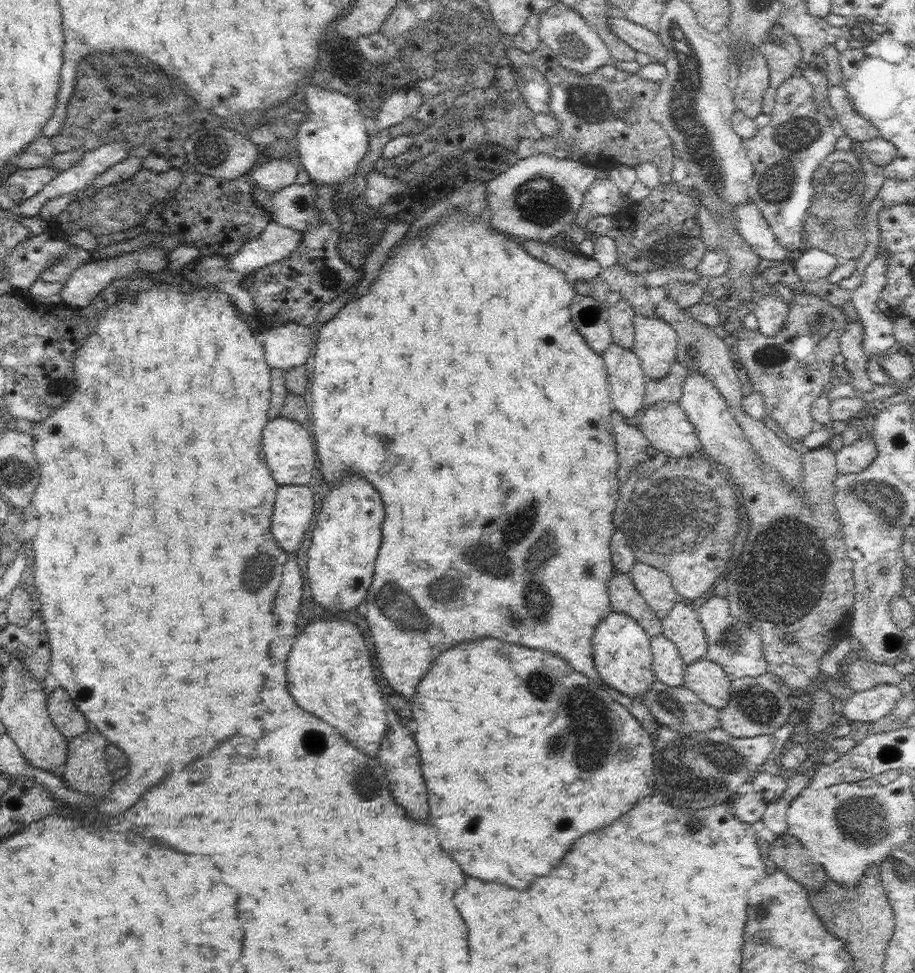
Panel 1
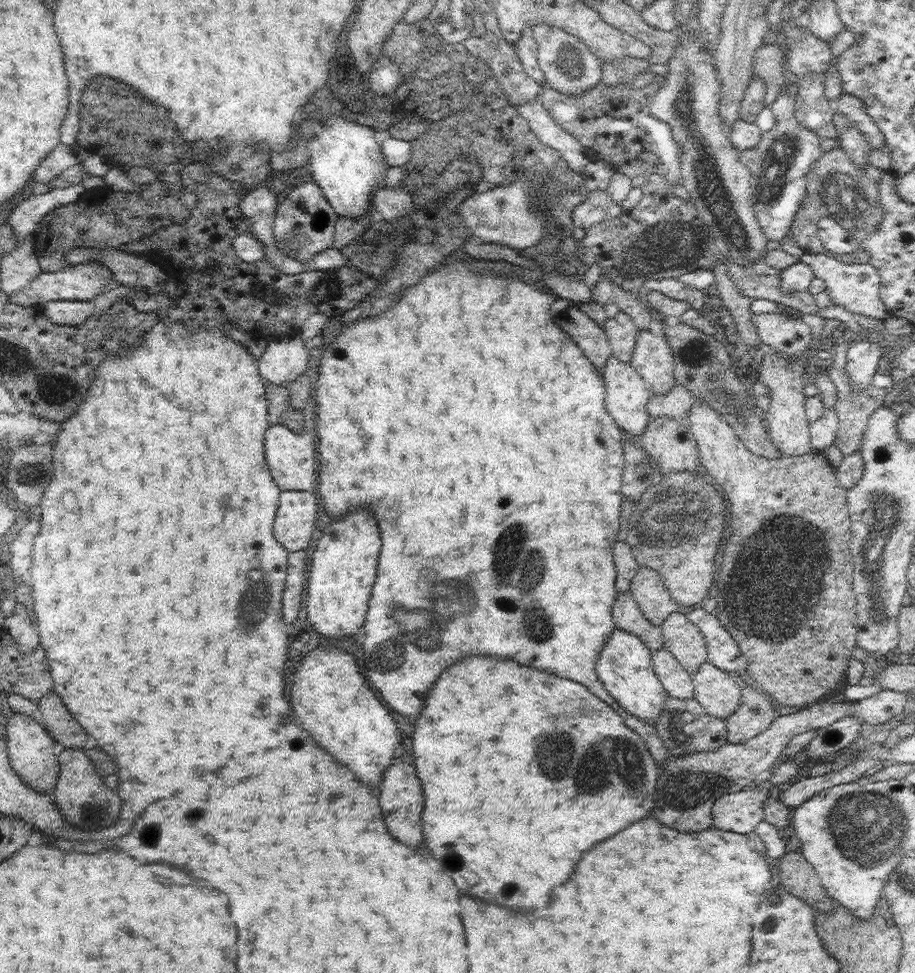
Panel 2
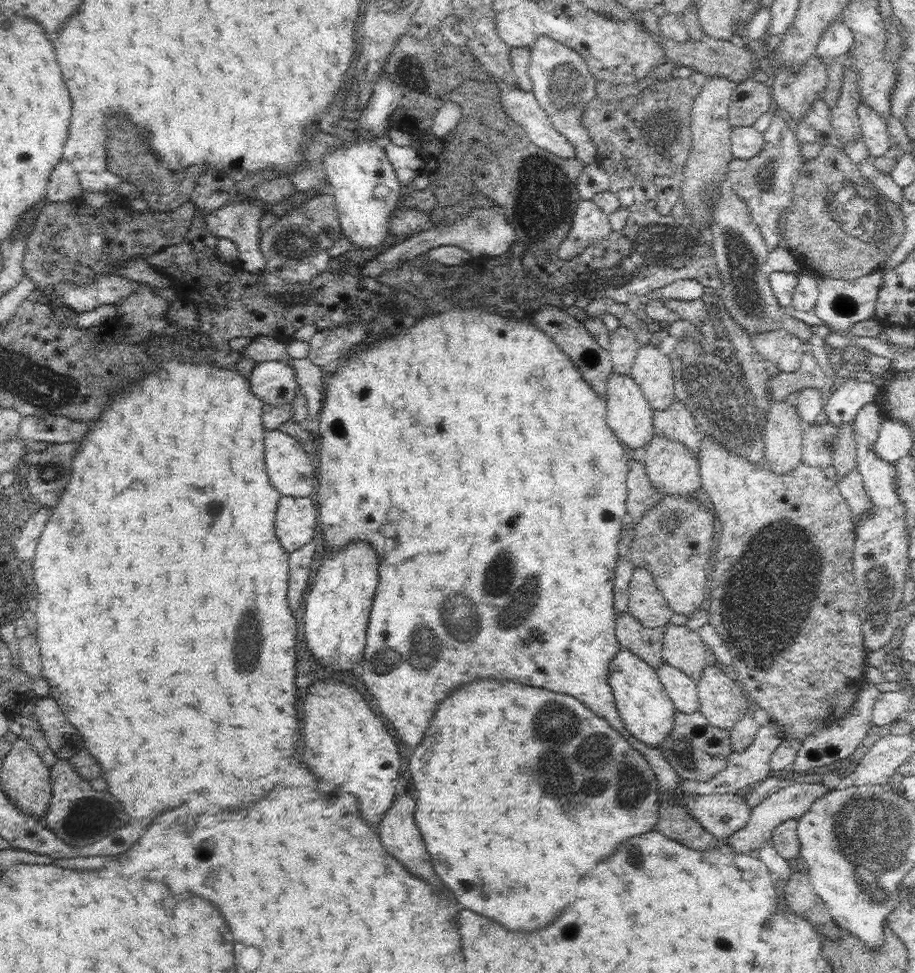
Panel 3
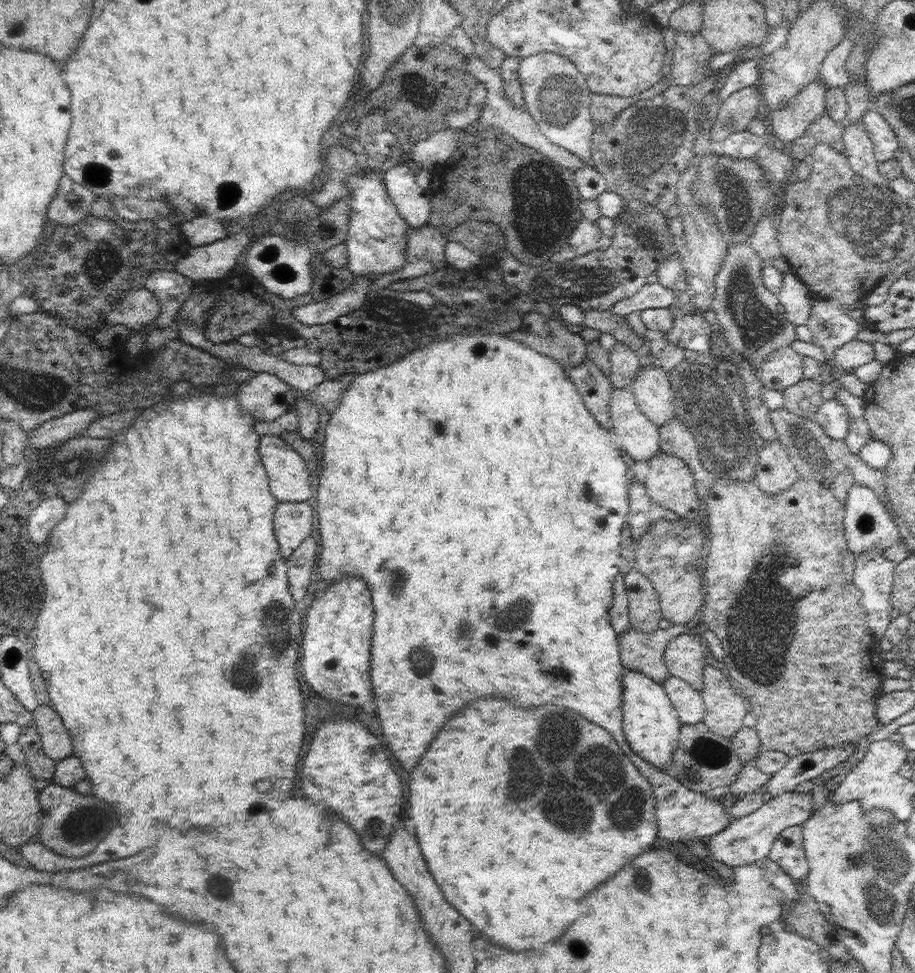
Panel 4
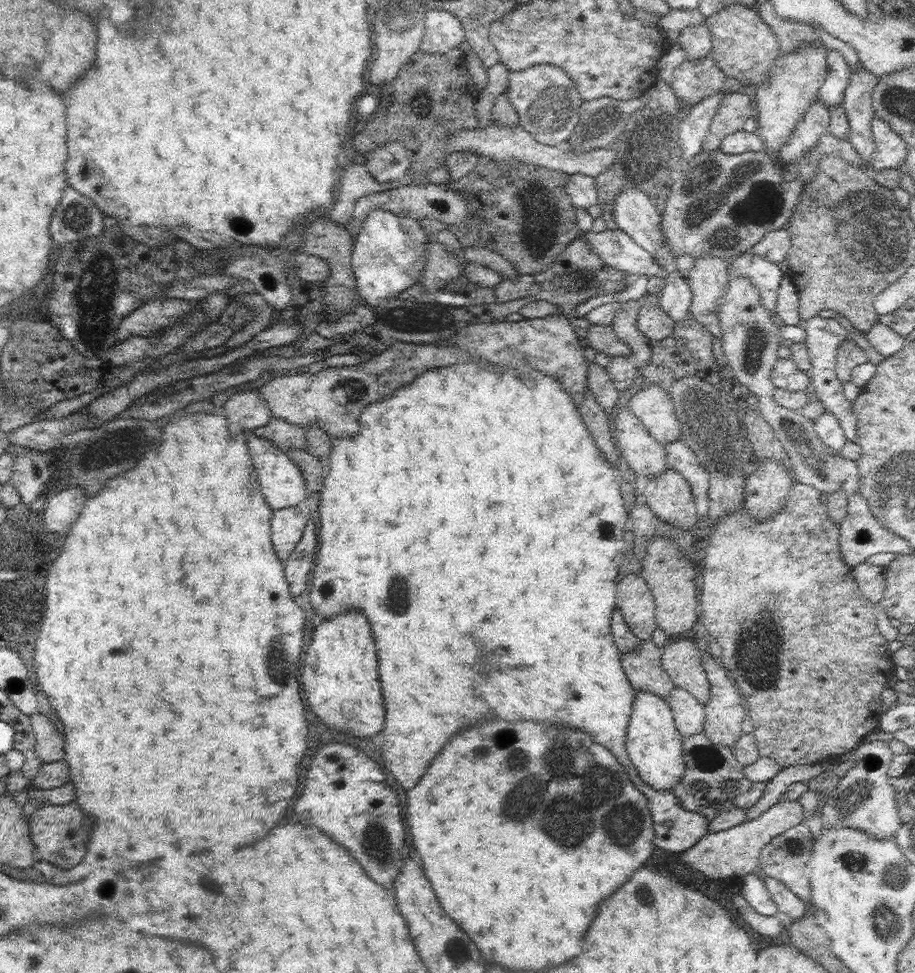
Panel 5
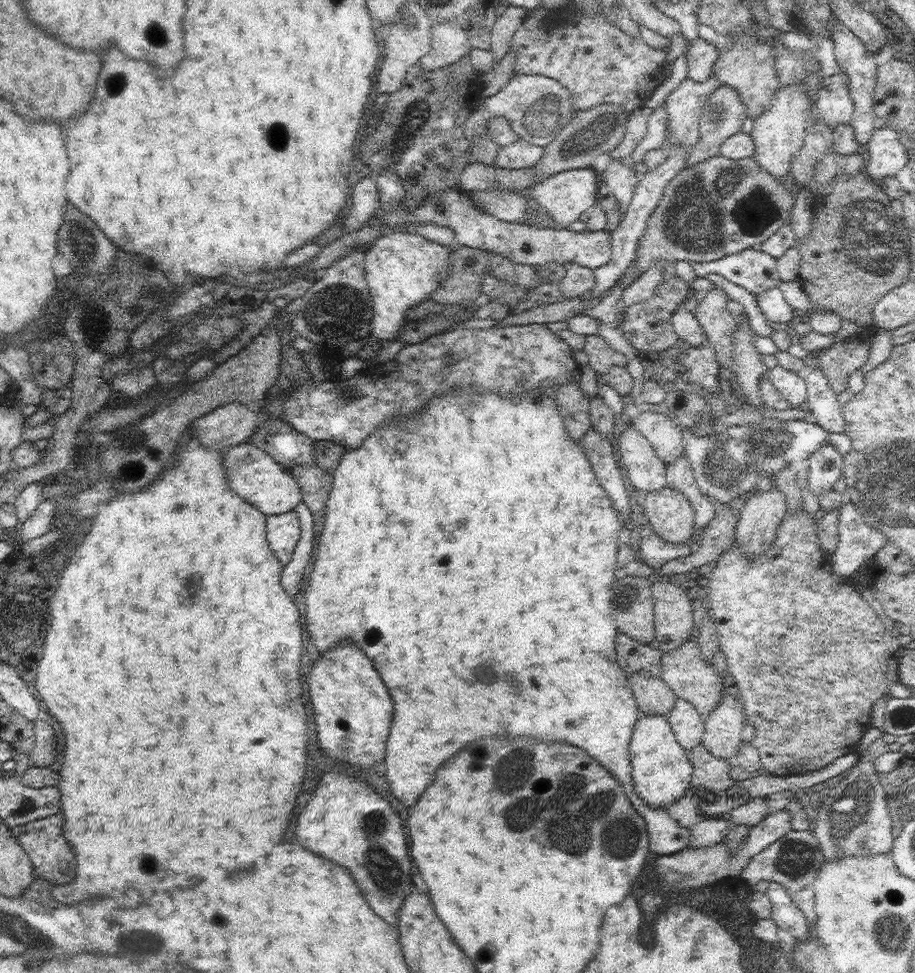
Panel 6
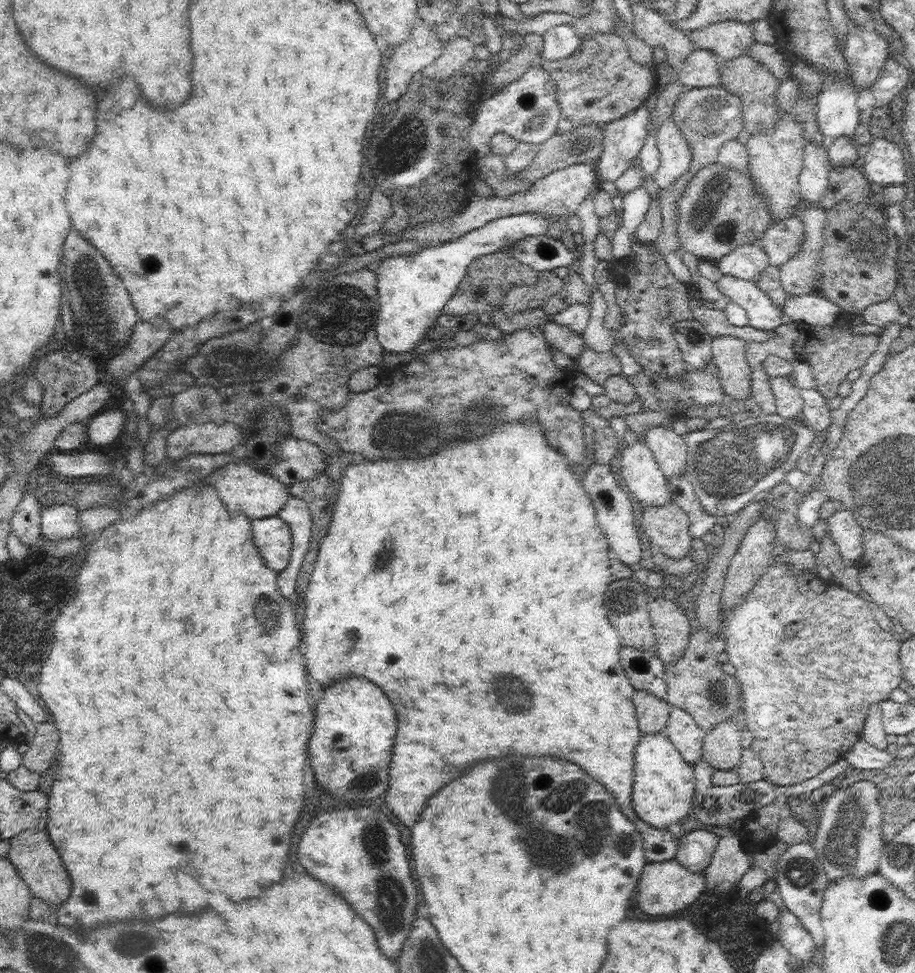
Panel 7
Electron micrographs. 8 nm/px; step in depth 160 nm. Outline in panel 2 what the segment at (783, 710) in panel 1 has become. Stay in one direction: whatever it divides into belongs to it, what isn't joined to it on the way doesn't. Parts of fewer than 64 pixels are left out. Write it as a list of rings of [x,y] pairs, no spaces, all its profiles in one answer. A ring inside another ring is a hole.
[[[744,684],[741,705],[726,720],[727,739],[734,744],[758,736],[777,720],[777,705],[763,690]]]

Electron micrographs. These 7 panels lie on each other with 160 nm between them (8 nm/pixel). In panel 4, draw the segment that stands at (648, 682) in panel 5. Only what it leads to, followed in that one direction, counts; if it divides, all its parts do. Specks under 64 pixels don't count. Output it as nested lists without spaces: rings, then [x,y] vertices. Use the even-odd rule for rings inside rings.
[[[676,624],[668,629],[656,629],[646,633],[631,626],[619,637],[619,652],[626,669],[647,675],[652,681],[664,685],[669,671],[664,654],[671,639],[686,630],[686,624]]]

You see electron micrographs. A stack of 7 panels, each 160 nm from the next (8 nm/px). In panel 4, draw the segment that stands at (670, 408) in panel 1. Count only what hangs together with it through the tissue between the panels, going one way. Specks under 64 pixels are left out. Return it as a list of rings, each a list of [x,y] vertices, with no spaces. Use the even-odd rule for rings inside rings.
[[[660,450],[650,459],[649,466],[649,473],[644,483],[647,495],[656,504],[675,512],[679,517],[692,520],[698,516],[698,511],[703,507],[703,503],[698,498],[694,475],[686,462]]]

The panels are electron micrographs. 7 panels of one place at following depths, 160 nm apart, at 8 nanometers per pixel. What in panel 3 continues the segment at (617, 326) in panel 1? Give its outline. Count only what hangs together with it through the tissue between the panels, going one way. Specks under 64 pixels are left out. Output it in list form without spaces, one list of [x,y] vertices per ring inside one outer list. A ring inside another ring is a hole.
[[[620,325],[616,331],[610,332],[610,338],[609,355],[613,370],[618,374],[629,374],[640,347],[636,334]]]

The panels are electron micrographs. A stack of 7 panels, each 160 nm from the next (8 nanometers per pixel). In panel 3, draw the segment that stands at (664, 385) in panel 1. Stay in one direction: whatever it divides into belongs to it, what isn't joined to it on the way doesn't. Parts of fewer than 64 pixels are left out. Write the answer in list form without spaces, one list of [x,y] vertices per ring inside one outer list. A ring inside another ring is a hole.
[[[677,398],[666,410],[653,411],[654,432],[670,440],[683,442],[684,446],[698,459],[701,434],[697,422],[693,419],[690,409],[686,408]]]

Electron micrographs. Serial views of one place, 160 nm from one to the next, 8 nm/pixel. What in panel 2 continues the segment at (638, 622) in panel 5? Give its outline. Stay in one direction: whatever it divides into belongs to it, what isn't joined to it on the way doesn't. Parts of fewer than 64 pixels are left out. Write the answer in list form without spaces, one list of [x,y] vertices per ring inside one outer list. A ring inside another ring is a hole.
[[[648,566],[639,567],[632,579],[630,592],[644,616],[656,627],[660,627],[680,608],[680,605],[670,596],[659,572]]]

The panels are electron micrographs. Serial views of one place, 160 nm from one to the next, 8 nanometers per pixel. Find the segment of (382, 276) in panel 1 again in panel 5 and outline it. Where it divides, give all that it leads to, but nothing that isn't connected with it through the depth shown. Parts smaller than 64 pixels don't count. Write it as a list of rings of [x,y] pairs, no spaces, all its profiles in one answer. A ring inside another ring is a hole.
[[[471,356],[471,358],[468,358],[466,361],[462,360],[462,362],[453,364],[452,366],[429,368],[412,384],[405,384],[402,388],[391,392],[391,394],[387,394],[383,400],[365,406],[358,422],[360,423],[358,434],[354,434],[353,436],[336,436],[332,441],[333,447],[326,462],[328,470],[325,475],[323,489],[319,495],[318,514],[320,515],[320,532],[317,532],[319,549],[317,550],[317,558],[314,562],[314,574],[309,589],[311,592],[310,602],[317,615],[316,620],[334,618],[339,614],[344,614],[347,610],[359,608],[370,623],[375,648],[377,650],[379,662],[378,675],[381,682],[382,694],[385,698],[384,704],[387,714],[385,716],[385,725],[382,730],[384,742],[382,742],[379,755],[379,760],[384,769],[394,776],[396,782],[401,784],[404,790],[408,791],[416,786],[416,782],[424,776],[428,764],[434,760],[434,756],[442,750],[442,746],[444,746],[452,736],[456,736],[460,730],[464,730],[464,728],[468,728],[468,726],[472,726],[472,724],[478,724],[480,720],[502,718],[502,720],[540,720],[540,722],[550,722],[550,724],[562,722],[564,725],[572,725],[572,727],[576,727],[578,730],[587,732],[595,742],[605,746],[618,759],[618,762],[622,764],[623,768],[627,770],[627,775],[634,783],[634,787],[636,787],[638,791],[641,791],[647,798],[647,805],[653,820],[655,832],[654,842],[656,847],[668,850],[668,852],[680,853],[692,848],[704,834],[710,831],[708,828],[709,820],[697,811],[690,812],[686,810],[679,804],[678,797],[676,793],[674,793],[674,790],[658,791],[646,784],[640,778],[636,767],[632,764],[629,754],[627,753],[625,745],[627,728],[630,723],[630,715],[632,715],[634,699],[637,692],[632,687],[630,681],[628,681],[625,671],[622,668],[620,651],[618,651],[618,647],[616,647],[611,631],[612,615],[616,607],[615,604],[617,599],[616,587],[618,583],[616,583],[616,576],[618,576],[619,568],[631,561],[628,553],[629,548],[624,543],[622,537],[625,532],[624,524],[626,524],[629,516],[629,506],[623,500],[622,495],[620,495],[620,490],[625,481],[621,479],[618,470],[612,467],[612,465],[606,461],[606,457],[598,450],[590,431],[586,428],[578,408],[575,407],[575,404],[571,401],[570,395],[562,388],[560,382],[555,380],[553,376],[546,376],[543,372],[538,372],[535,368],[531,368],[531,366],[526,366],[526,370],[524,370],[524,368],[514,367],[514,364],[506,365],[504,362],[503,366],[500,366],[499,364],[492,364],[487,360],[483,360],[483,358],[479,358],[479,356]],[[496,648],[520,650],[520,652],[514,652],[514,656],[512,656],[510,652],[490,652],[490,650],[496,650]]]

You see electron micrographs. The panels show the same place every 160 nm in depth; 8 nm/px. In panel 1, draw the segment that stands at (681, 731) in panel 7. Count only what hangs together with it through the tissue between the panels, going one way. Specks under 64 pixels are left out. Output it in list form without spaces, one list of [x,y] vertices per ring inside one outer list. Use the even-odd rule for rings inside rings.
[[[660,634],[651,637],[651,652],[655,679],[672,687],[683,685],[685,665],[676,645]]]

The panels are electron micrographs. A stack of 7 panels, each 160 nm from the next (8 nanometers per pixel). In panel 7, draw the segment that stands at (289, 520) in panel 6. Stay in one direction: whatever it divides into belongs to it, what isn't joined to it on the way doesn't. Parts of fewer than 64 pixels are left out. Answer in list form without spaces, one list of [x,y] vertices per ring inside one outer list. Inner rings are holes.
[[[278,515],[262,517],[251,522],[254,544],[264,561],[274,572],[282,572],[290,562],[292,533]]]

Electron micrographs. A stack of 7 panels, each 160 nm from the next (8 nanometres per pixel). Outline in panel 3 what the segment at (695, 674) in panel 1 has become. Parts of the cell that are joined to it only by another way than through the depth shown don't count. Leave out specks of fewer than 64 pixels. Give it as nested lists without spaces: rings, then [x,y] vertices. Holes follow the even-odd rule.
[[[709,664],[697,683],[699,710],[710,725],[730,731],[751,704],[744,689],[734,676]]]

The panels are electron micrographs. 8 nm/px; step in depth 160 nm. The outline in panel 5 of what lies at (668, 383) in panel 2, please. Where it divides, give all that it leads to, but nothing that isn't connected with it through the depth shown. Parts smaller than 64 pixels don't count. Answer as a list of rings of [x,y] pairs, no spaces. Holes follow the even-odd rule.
[[[644,385],[629,402],[628,408],[640,419],[640,422],[648,429],[648,432],[662,445],[670,444],[681,438],[681,424],[679,423],[673,402],[668,391],[659,385]]]

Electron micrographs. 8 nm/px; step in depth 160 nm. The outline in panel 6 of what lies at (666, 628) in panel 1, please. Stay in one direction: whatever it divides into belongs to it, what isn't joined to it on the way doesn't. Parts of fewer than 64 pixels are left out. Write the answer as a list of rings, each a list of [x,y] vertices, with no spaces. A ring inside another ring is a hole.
[[[696,637],[686,641],[676,651],[672,651],[661,659],[661,678],[672,689],[677,698],[687,700],[697,710],[704,722],[710,717],[722,700],[724,686],[731,685],[727,675],[719,672],[716,667],[710,668],[702,658],[700,658],[700,645]]]

